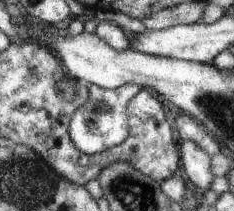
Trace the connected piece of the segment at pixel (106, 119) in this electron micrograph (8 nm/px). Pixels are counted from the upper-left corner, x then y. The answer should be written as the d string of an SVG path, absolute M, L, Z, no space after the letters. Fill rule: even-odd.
M96 84L88 85L90 96L71 116L69 135L79 151L83 153L99 153L107 147L119 145L129 135L127 124L128 107L131 99L141 91L139 85L125 85L119 89L109 90Z

